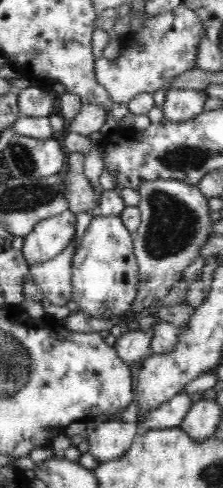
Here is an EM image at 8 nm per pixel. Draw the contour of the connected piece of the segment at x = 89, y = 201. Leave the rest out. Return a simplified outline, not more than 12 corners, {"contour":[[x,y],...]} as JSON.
{"contour":[[68,153],[62,172],[68,185],[69,212],[82,214],[100,206],[84,175],[85,155]]}

